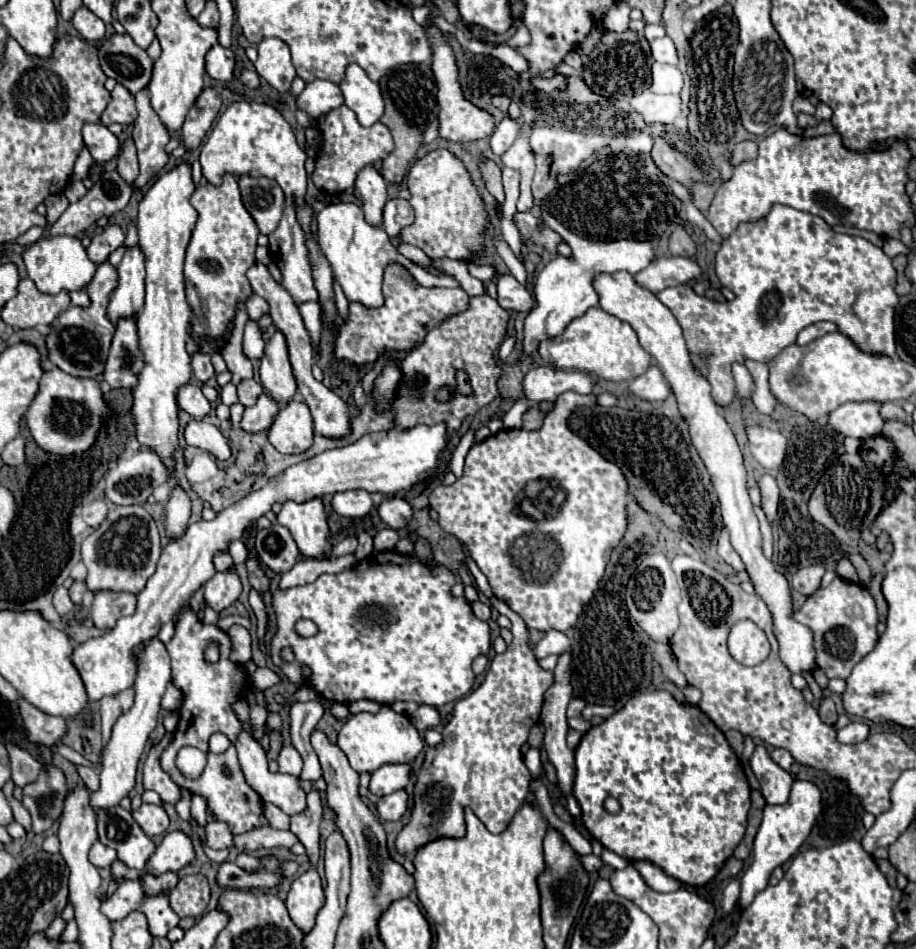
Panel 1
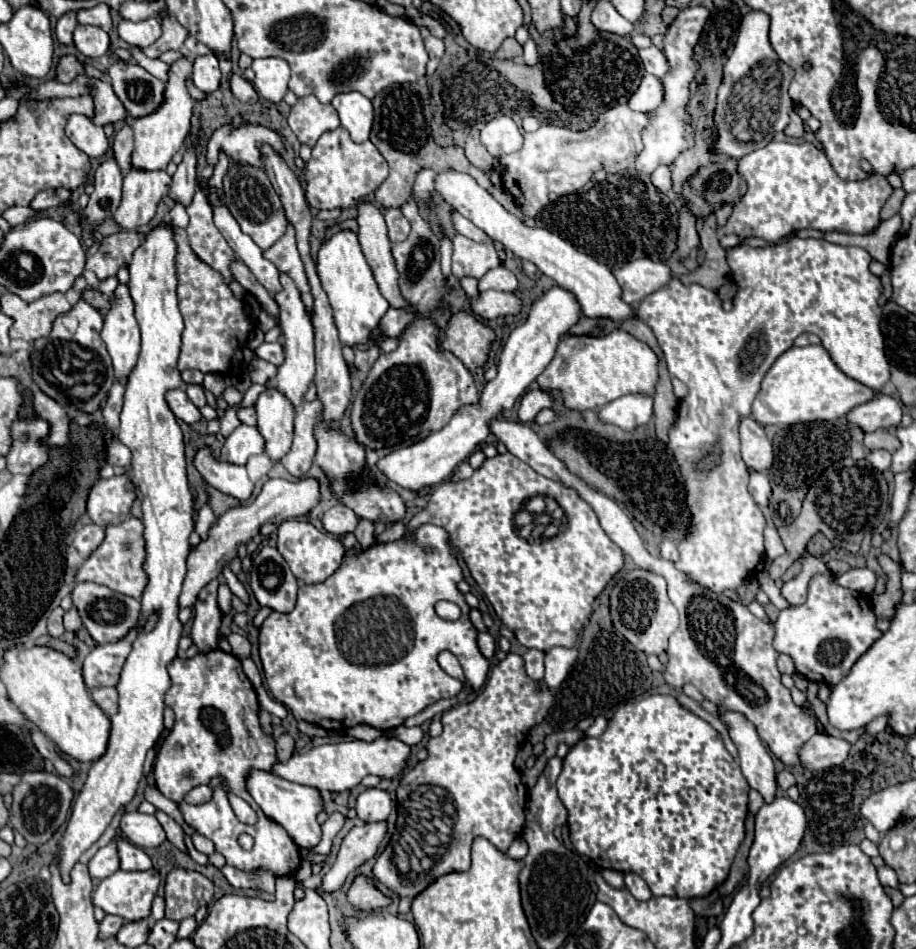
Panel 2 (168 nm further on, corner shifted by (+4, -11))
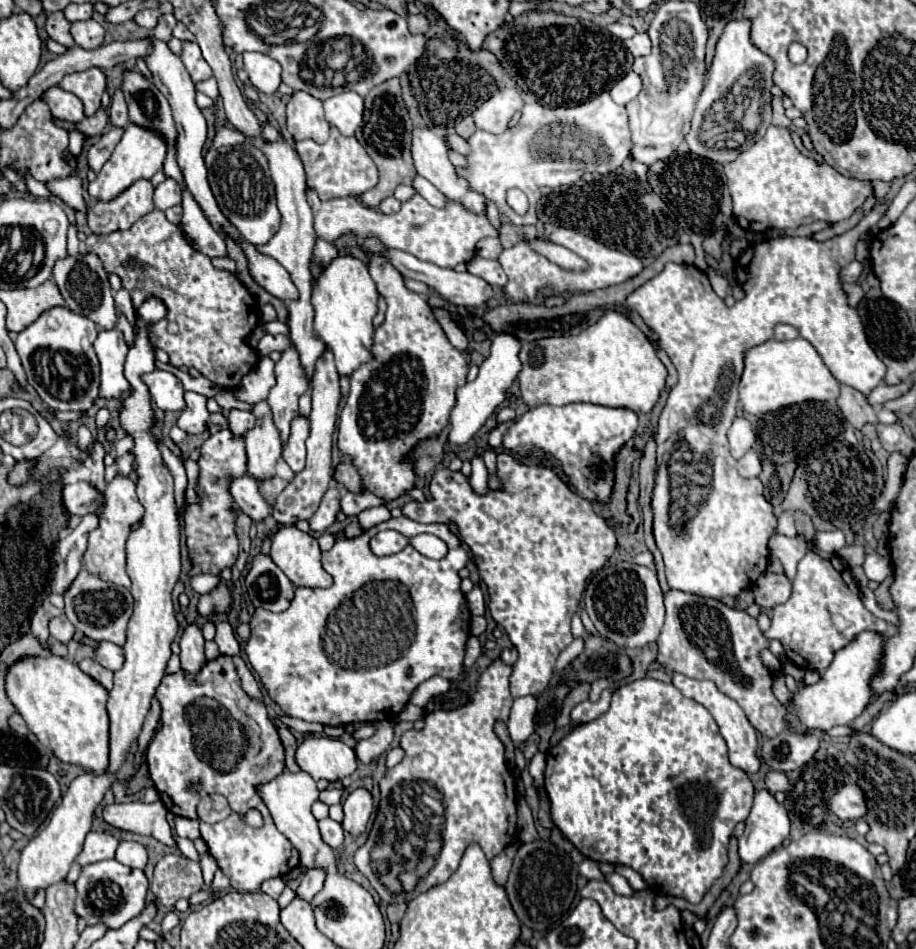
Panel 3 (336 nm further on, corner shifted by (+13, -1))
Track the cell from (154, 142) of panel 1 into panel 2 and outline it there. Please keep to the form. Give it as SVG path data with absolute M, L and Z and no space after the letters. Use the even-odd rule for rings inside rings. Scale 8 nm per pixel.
M134 170L124 176L122 204L114 212L114 220L126 228L134 230L152 220L160 198L170 190L172 176L166 170Z

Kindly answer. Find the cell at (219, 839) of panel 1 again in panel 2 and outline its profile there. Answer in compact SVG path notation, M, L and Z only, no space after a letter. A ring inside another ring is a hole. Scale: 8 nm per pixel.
M194 834L194 836L192 836L192 842L194 842L196 850L200 850L202 854L206 854L206 856L212 856L212 854L214 854L214 844L212 844L212 840L208 840L206 836Z

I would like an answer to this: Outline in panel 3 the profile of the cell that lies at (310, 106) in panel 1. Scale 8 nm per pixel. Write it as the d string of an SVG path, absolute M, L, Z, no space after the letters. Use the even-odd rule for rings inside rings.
M295 92L287 104L287 130L293 140L315 140L323 144L329 138L329 124L323 116L323 102L307 92Z

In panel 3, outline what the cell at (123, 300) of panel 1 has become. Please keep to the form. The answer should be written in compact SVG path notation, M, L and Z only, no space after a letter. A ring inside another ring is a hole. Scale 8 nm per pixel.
M117 330L99 332L95 340L95 352L101 362L101 384L99 384L99 398L105 400L119 400L121 396L129 394L129 382L123 376L125 356L129 352L123 334Z

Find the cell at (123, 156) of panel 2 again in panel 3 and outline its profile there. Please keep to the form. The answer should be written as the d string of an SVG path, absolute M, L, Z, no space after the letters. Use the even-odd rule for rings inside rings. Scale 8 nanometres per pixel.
M117 88L115 94L113 94L113 98L111 98L109 118L111 118L111 124L113 124L113 126L125 126L125 124L129 124L127 104L125 104L125 96L123 96L121 88Z

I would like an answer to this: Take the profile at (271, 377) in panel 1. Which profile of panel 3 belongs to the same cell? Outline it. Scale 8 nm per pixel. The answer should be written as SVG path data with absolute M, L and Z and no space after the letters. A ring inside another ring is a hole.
M257 402L253 410L257 424L245 436L247 472L257 482L275 476L275 464L281 458L281 438L273 424L273 414L267 402Z

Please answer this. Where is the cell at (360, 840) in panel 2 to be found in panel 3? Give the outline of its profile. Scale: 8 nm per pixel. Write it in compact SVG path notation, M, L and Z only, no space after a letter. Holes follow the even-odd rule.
M319 868L307 870L301 876L301 882L299 882L299 888L295 890L295 896L303 898L303 900L313 900L313 896L323 888L323 880L325 880L323 870L319 870Z

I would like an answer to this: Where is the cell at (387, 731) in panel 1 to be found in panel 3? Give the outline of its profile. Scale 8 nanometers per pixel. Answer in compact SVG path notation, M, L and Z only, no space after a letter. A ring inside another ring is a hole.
M309 736L303 744L299 744L295 758L297 758L297 764L301 766L301 770L305 770L307 774L311 774L315 780L325 778L329 782L337 782L341 778L351 776L355 772L355 768L357 768L353 748L349 748L341 740L327 738L327 736Z

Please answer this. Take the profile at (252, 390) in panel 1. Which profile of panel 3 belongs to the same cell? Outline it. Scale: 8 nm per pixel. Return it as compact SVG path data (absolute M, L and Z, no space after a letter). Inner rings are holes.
M231 410L231 414L229 414L229 430L233 432L233 436L245 438L245 432L249 428L253 428L253 424L255 424L255 416L251 412Z

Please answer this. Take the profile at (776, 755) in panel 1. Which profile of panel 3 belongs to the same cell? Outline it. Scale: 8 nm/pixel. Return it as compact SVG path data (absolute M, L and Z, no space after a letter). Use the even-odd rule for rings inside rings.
M767 772L765 784L767 784L767 790L771 794L775 794L775 792L787 792L789 790L789 782L787 782L787 778L785 778L783 772Z

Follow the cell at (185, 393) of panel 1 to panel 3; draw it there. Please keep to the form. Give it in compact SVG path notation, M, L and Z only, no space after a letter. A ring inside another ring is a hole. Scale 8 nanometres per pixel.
M155 368L153 372L143 374L141 380L147 384L149 394L151 394L153 402L157 404L157 408L173 410L173 412L185 408L183 386L175 374Z

